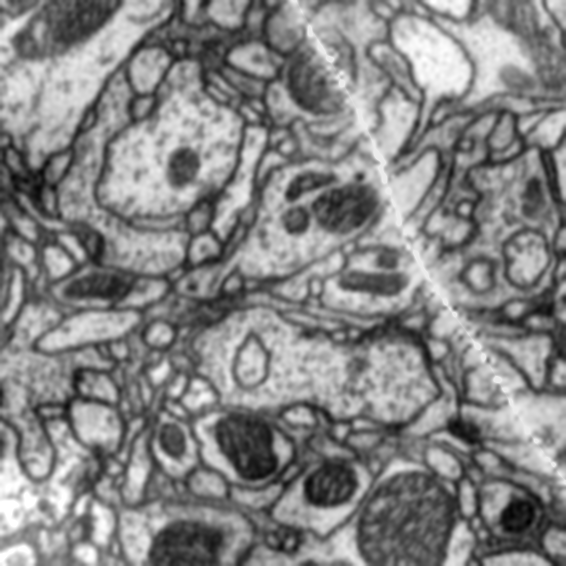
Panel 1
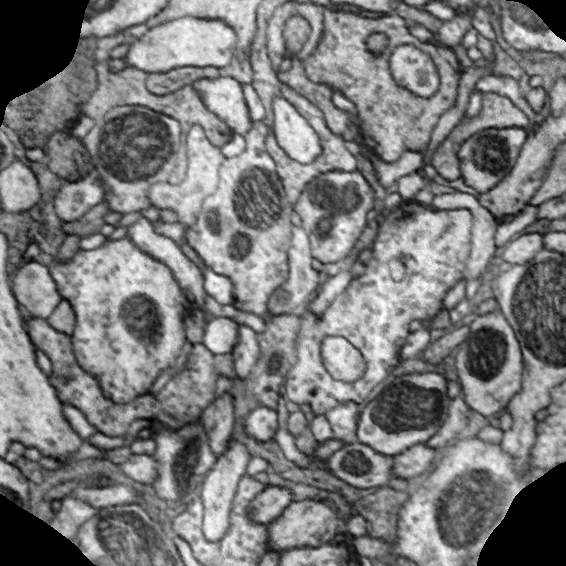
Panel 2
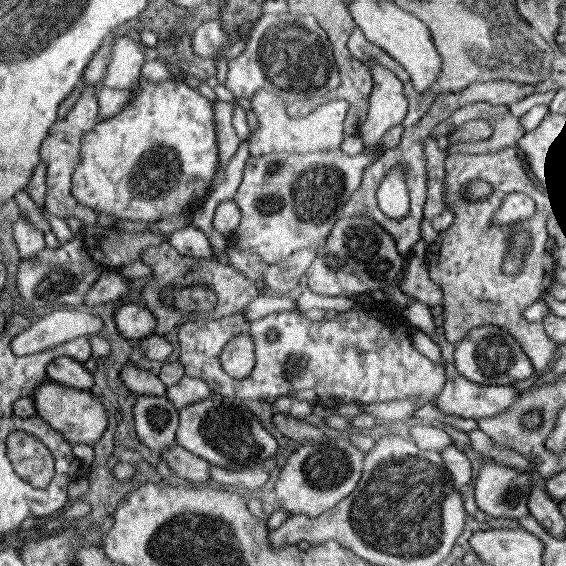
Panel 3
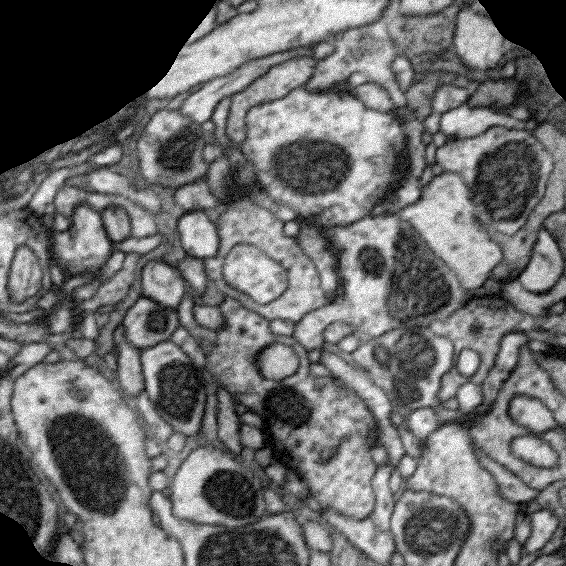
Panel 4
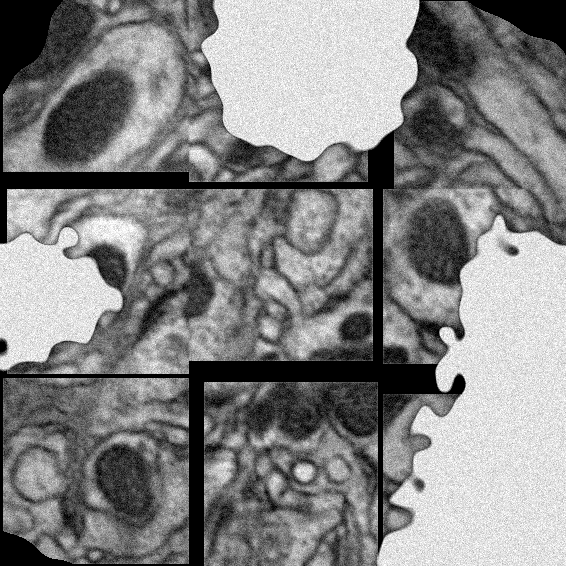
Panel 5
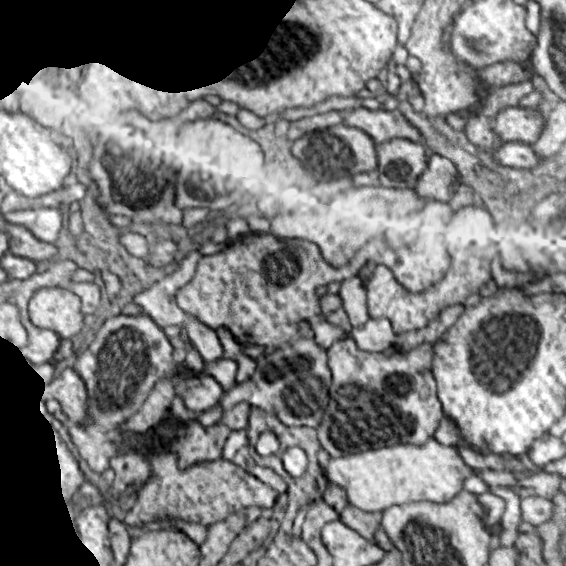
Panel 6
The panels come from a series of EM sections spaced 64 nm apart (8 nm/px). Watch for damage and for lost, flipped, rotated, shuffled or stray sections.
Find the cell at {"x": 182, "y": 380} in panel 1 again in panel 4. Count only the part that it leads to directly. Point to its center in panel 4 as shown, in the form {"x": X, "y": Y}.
{"x": 211, "y": 319}

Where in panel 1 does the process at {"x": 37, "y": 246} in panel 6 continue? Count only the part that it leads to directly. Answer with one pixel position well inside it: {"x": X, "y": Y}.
{"x": 561, "y": 547}

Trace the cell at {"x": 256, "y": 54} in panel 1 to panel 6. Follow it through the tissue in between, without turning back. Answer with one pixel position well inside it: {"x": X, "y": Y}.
{"x": 535, "y": 510}

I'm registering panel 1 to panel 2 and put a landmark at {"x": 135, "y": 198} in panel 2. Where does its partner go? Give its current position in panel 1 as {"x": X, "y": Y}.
{"x": 276, "y": 104}

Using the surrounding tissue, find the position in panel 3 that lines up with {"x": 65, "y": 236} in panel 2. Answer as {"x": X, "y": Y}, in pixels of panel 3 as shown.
{"x": 183, "y": 55}

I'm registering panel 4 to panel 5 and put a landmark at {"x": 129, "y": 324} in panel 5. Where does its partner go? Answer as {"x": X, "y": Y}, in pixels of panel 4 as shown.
{"x": 288, "y": 484}

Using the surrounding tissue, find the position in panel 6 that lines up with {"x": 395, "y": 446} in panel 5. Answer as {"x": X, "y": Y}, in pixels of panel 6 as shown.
{"x": 371, "y": 473}

